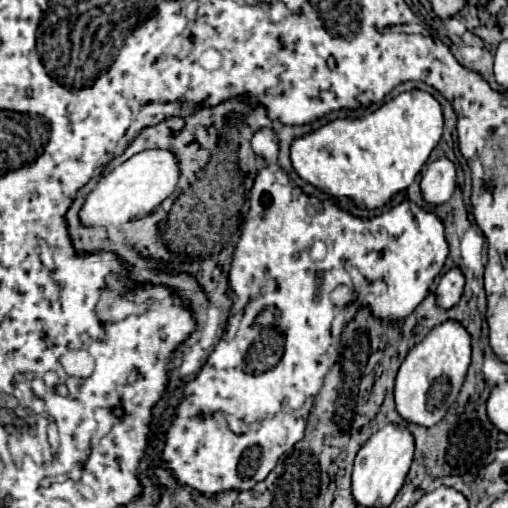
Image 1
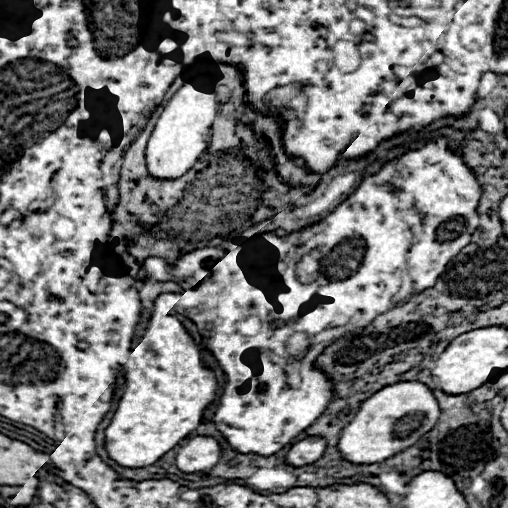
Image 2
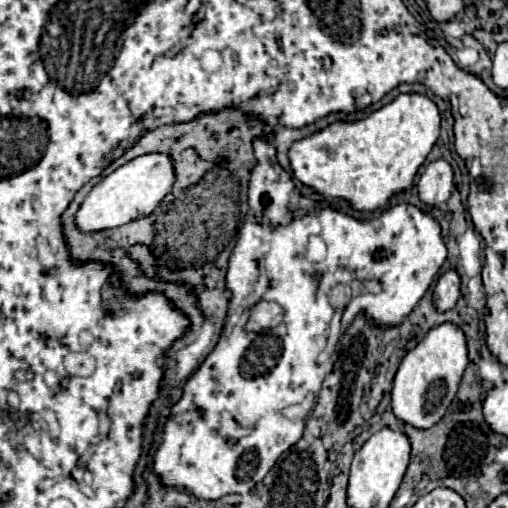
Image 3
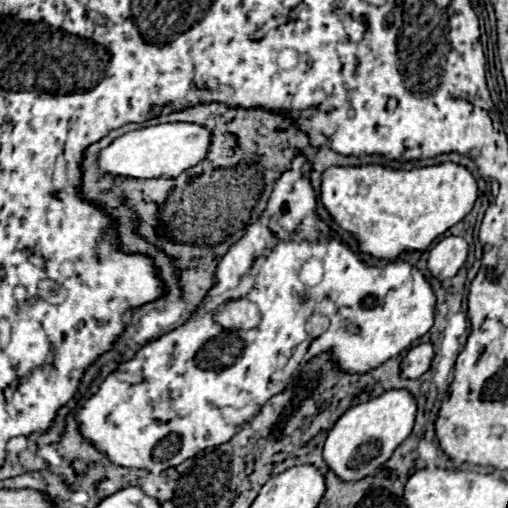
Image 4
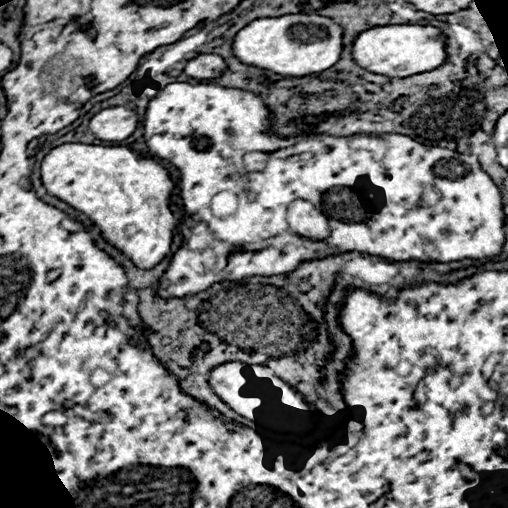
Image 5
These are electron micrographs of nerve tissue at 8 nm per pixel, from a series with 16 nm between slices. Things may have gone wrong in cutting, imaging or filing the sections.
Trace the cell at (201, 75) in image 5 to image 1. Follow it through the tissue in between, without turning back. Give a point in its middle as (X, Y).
(449, 291)

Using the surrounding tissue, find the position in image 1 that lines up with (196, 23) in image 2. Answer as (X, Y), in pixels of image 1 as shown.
(26, 219)

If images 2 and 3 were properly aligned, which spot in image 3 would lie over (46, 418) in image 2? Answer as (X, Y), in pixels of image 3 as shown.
(397, 17)

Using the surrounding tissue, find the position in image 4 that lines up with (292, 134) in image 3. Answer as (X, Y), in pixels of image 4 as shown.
(334, 157)

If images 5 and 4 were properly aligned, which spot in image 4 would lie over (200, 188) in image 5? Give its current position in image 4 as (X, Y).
(338, 267)

